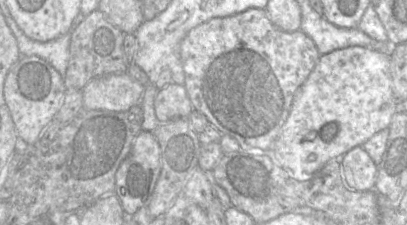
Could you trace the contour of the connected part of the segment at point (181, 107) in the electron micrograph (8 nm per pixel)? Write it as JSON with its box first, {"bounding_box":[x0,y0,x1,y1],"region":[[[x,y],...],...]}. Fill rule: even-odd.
{"bounding_box":[154,83,194,123],"region":[[[174,83],[158,91],[154,101],[154,108],[160,123],[188,118],[194,111],[184,85]]]}

